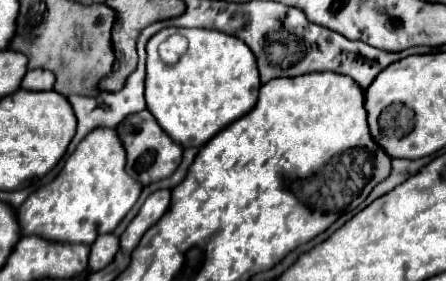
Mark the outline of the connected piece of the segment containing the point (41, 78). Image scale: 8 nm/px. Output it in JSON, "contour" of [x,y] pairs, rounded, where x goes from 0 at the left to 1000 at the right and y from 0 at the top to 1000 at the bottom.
{"contour":[[[65,249],[47,292],[56,320],[119,320],[123,270],[110,249]]]}

